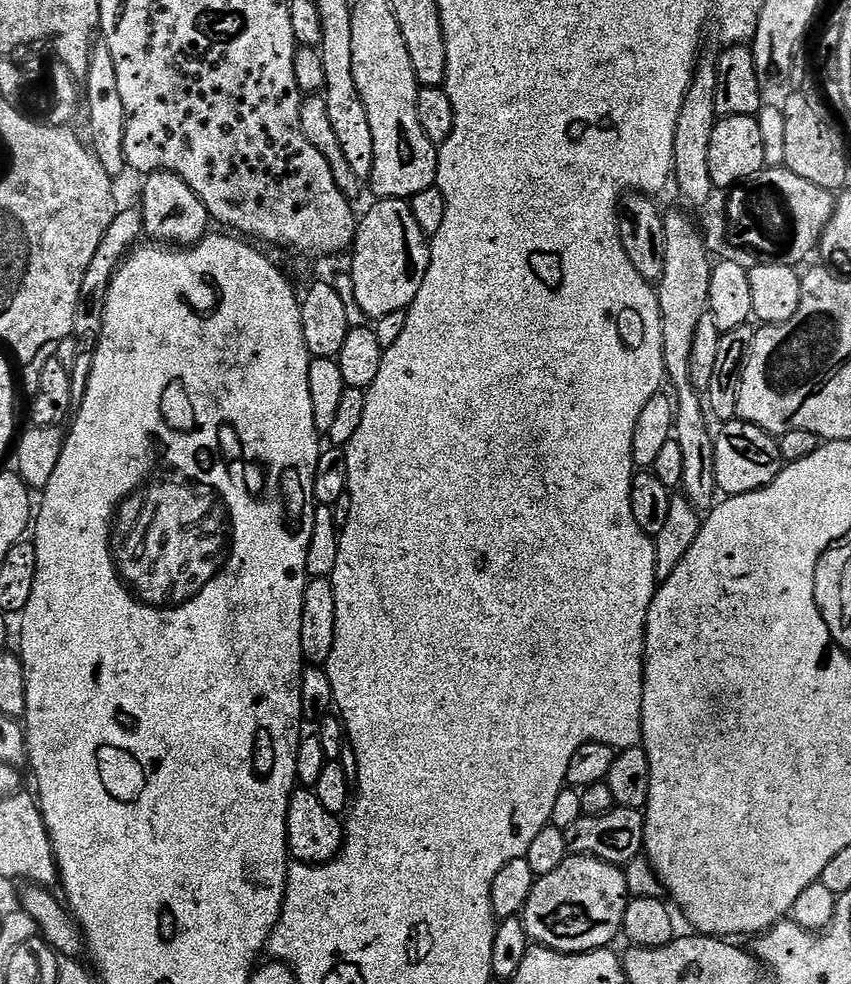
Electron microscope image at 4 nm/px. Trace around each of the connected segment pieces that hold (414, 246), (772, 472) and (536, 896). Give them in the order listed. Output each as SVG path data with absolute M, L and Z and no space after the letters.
M381 200L365 216L359 217L356 226L356 239L350 249L352 256L352 296L356 304L369 316L372 322L378 321L386 314L403 312L414 302L418 290L422 286L422 278L426 278L426 270L430 259L430 240L422 234L418 222L414 222L412 205L408 200Z
M739 418L719 425L714 439L714 478L725 497L741 496L762 490L778 478L785 466L777 437Z
M569 855L568 859L550 874L539 877L526 902L522 919L528 932L529 941L537 945L553 948L556 952L589 952L595 948L607 948L615 936L621 935L624 915L629 902L628 880L623 867L608 864L593 856Z

